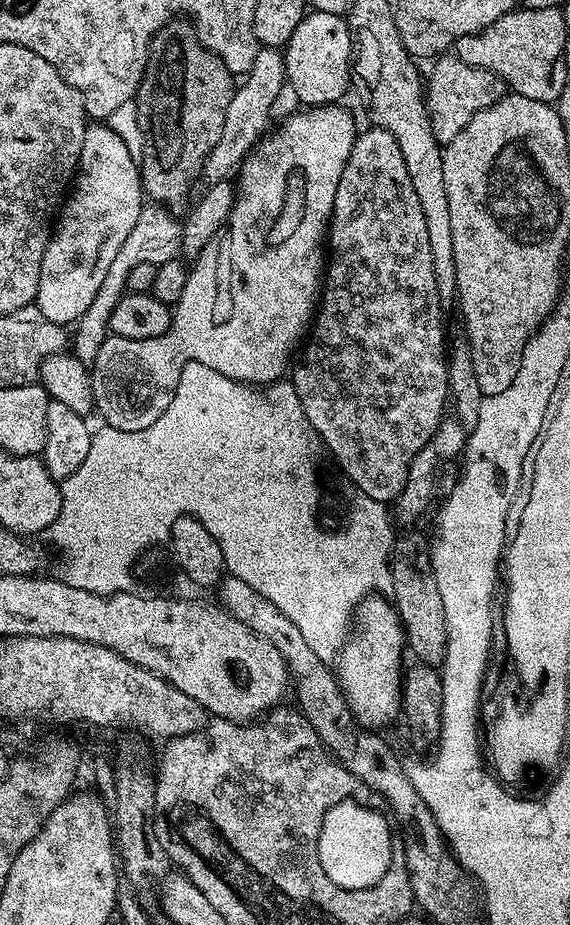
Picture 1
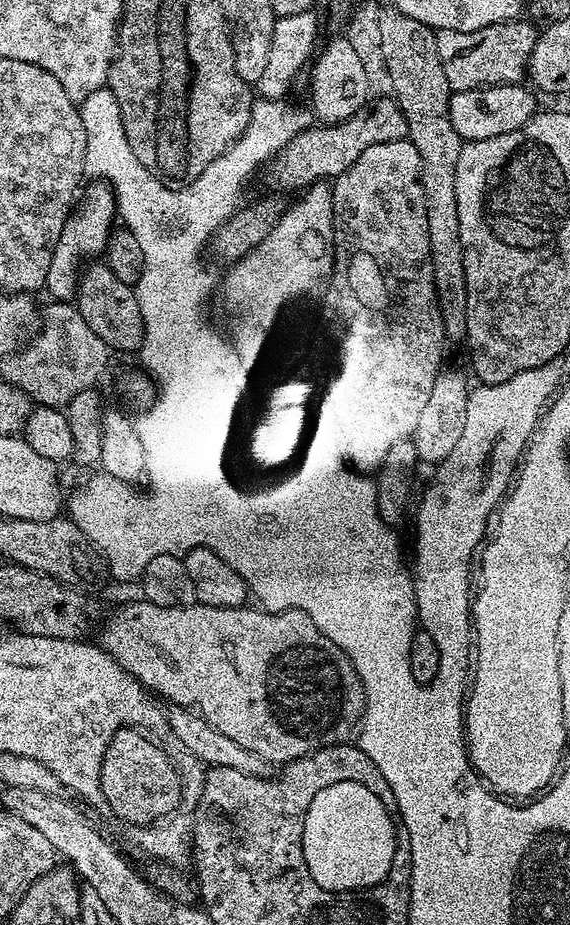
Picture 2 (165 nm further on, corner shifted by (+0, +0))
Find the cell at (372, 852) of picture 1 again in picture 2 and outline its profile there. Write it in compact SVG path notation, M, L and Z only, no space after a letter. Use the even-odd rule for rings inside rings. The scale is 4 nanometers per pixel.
M358 782L334 783L315 794L303 823L303 854L318 886L331 892L362 892L387 880L398 828L393 815L370 788Z

